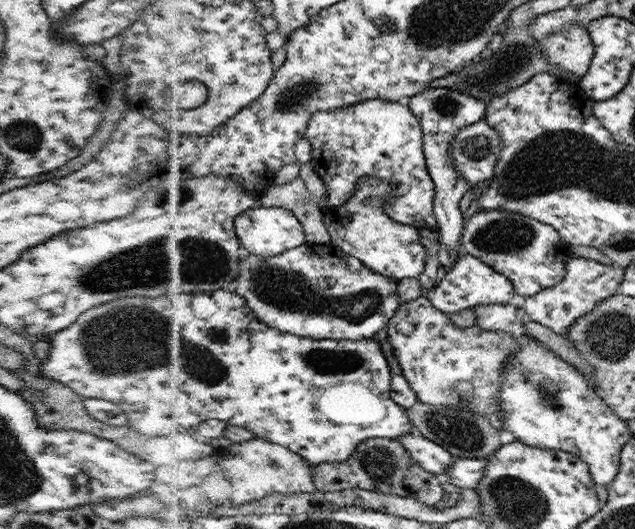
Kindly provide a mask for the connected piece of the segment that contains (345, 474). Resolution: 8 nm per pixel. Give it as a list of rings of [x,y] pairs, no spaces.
[[[374,438],[356,451],[346,464],[322,464],[314,467],[318,491],[342,492],[349,489],[381,491],[383,494],[400,494],[418,498],[426,506],[436,505],[442,500],[444,490],[436,475],[422,469],[413,454],[398,439]]]

